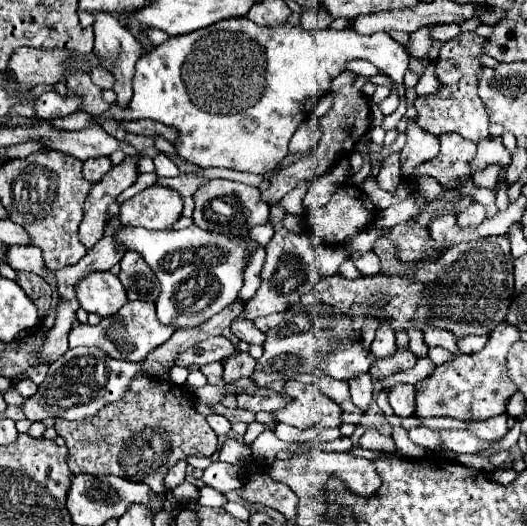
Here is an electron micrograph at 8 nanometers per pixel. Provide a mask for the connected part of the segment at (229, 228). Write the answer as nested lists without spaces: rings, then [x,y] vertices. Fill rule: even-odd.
[[[215,179],[205,183],[203,187],[199,187],[195,191],[195,211],[193,211],[193,221],[197,227],[205,229],[205,231],[215,231],[215,233],[223,233],[223,235],[231,235],[231,237],[245,237],[249,235],[249,229],[255,225],[265,225],[269,221],[269,207],[261,201],[259,197],[259,189],[251,187],[251,185],[243,185],[239,181],[229,181],[229,179]],[[213,199],[221,199],[225,201],[231,209],[233,215],[227,215],[227,219],[217,213],[205,213],[211,205]]]

